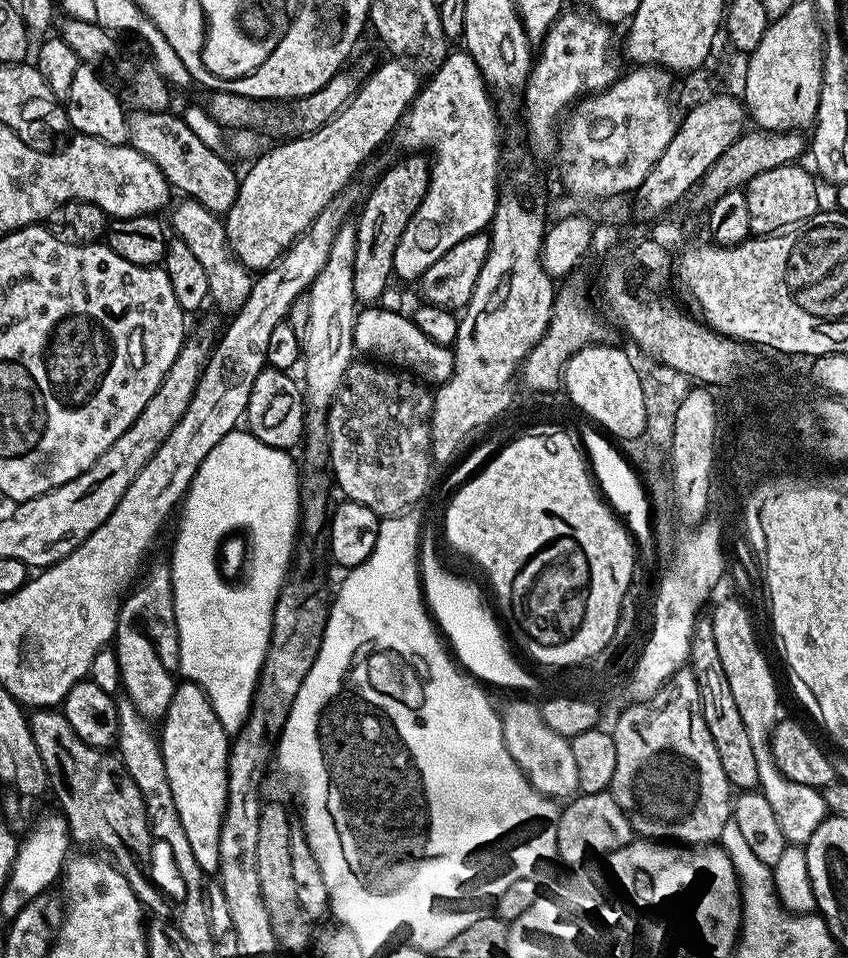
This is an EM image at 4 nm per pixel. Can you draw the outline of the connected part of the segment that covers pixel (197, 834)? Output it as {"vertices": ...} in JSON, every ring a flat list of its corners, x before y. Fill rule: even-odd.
{"vertices":[[191,682,177,683,162,727,164,732,162,728,159,737,160,749,166,762,166,778,170,782,170,794,174,794,174,806,178,810,182,830,186,830,186,842,190,842,190,850,194,850,194,858,198,858,200,869,206,874,215,873,219,866,219,832,222,830,227,806,229,733,224,731,222,722,218,722,218,714,214,714,214,706,210,706,204,689]]}

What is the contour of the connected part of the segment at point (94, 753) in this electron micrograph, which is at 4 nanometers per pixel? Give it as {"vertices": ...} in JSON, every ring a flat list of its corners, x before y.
{"vertices":[[35,709,29,715,29,724,31,736,48,775,49,787,51,791,54,790,59,804,57,807,67,822,71,841,75,845,99,843,112,852,112,862,130,882,140,904,155,919,172,920,173,905,149,877,147,863,134,862,134,856,147,859,152,854,154,837,142,792,123,762,107,749,82,742,74,733,69,720,57,709]]}

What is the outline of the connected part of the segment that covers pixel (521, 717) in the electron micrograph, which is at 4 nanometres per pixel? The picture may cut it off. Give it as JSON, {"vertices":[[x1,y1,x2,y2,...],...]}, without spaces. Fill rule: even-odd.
{"vertices":[[512,700,502,708,500,721,506,750,510,750,510,758,518,762,522,774,530,782,530,786,534,786,534,790,553,798,568,798,577,791,578,770,574,763,574,753,570,751,572,741,556,728,549,726,539,703]]}

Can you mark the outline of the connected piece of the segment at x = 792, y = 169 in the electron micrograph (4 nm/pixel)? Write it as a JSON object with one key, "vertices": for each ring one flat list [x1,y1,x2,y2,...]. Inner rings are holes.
{"vertices":[[795,163,766,170,755,176,743,189,749,210,749,230,752,234,770,236,773,232,790,228,821,211,820,196,816,193,817,177,800,167,799,163]]}

